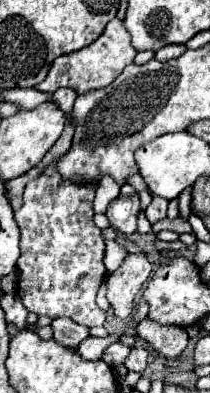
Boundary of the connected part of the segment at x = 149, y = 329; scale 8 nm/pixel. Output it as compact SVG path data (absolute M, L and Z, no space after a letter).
M142 320L136 328L136 336L148 342L164 358L177 359L187 345L189 337L185 328L175 325L162 325L154 320Z

